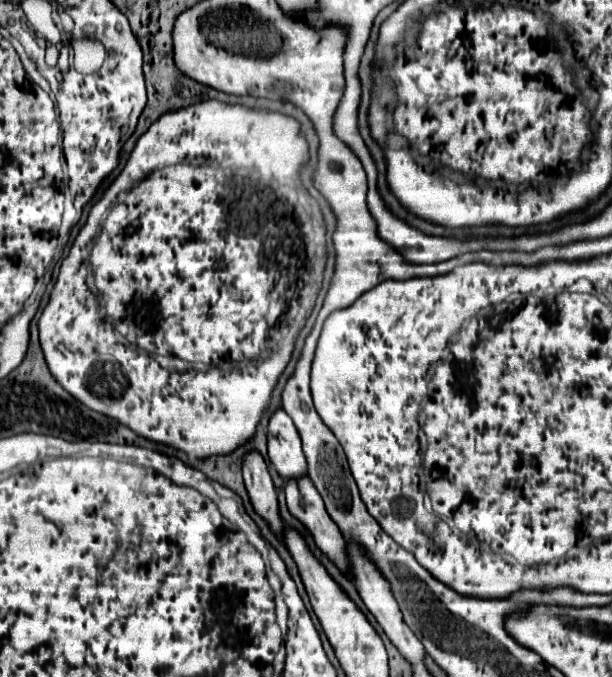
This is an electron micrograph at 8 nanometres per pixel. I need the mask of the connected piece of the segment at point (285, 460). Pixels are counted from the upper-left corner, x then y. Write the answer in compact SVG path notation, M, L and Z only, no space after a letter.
M278 410L268 424L268 454L270 462L282 480L298 480L308 474L298 430L292 418Z

